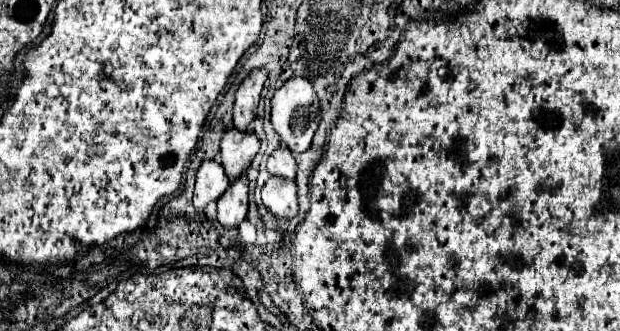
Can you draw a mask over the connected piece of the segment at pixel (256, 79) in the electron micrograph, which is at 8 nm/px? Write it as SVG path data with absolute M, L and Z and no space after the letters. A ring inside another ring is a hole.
M253 69L243 79L239 89L235 91L235 107L233 107L233 123L235 123L235 127L247 129L249 123L253 121L265 81L267 81L267 71L265 69Z

